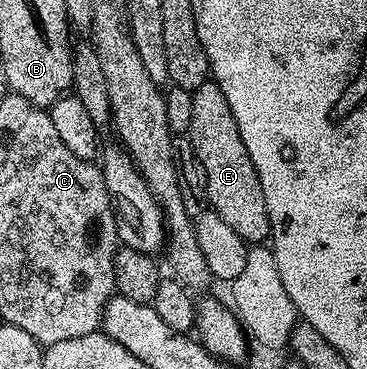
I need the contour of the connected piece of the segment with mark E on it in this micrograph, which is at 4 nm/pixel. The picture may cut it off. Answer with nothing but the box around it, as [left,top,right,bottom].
[186,78,272,245]

